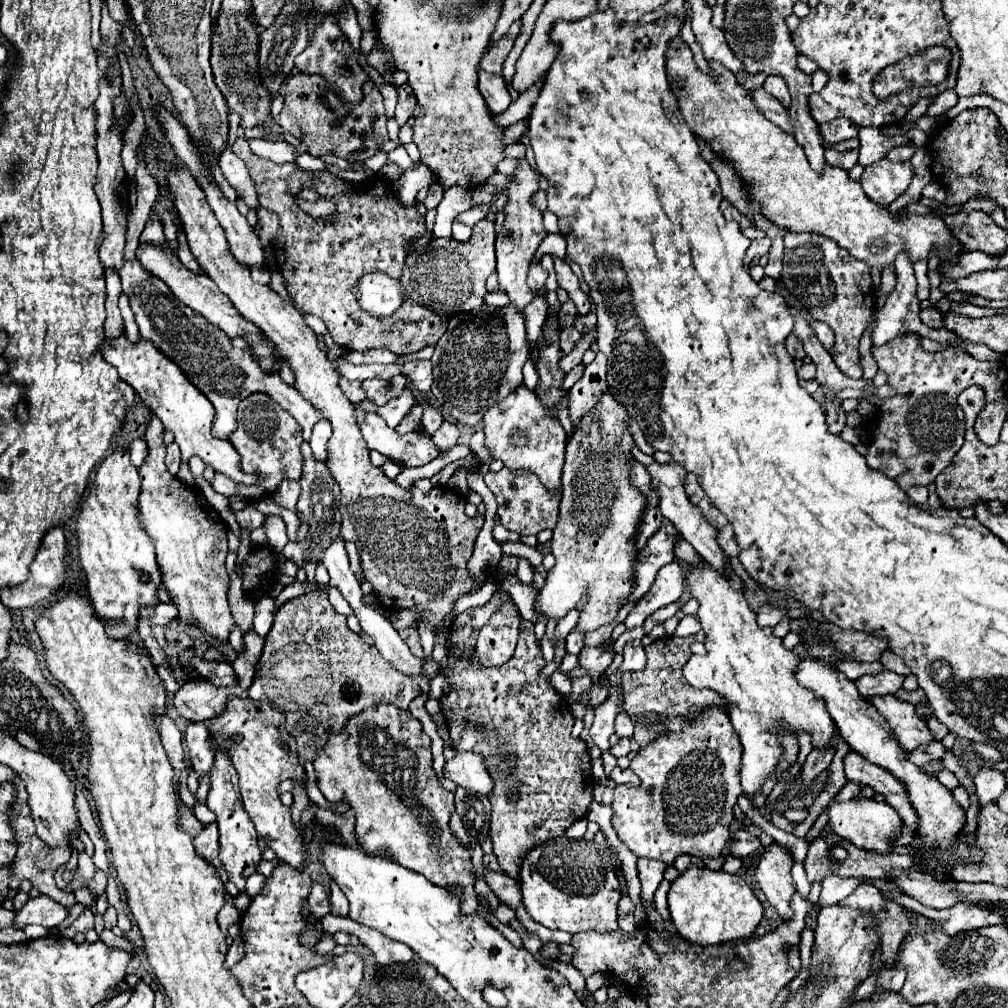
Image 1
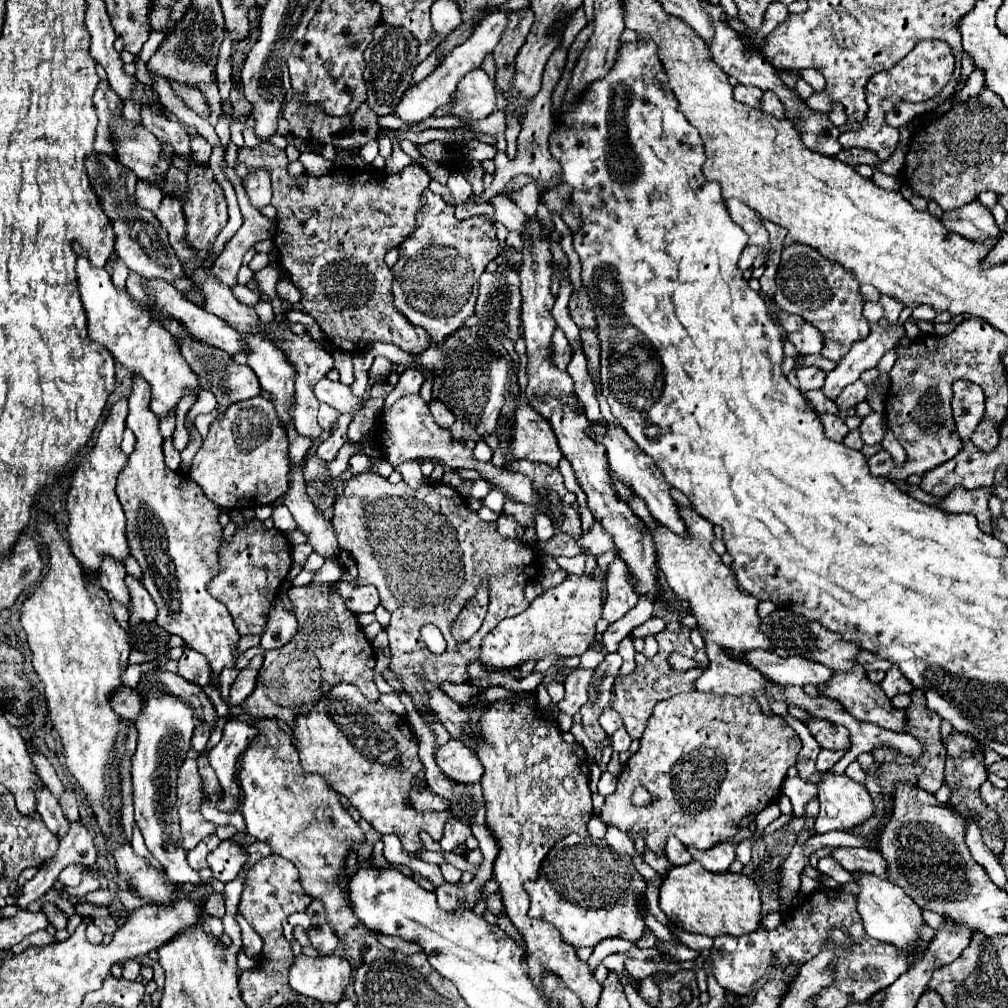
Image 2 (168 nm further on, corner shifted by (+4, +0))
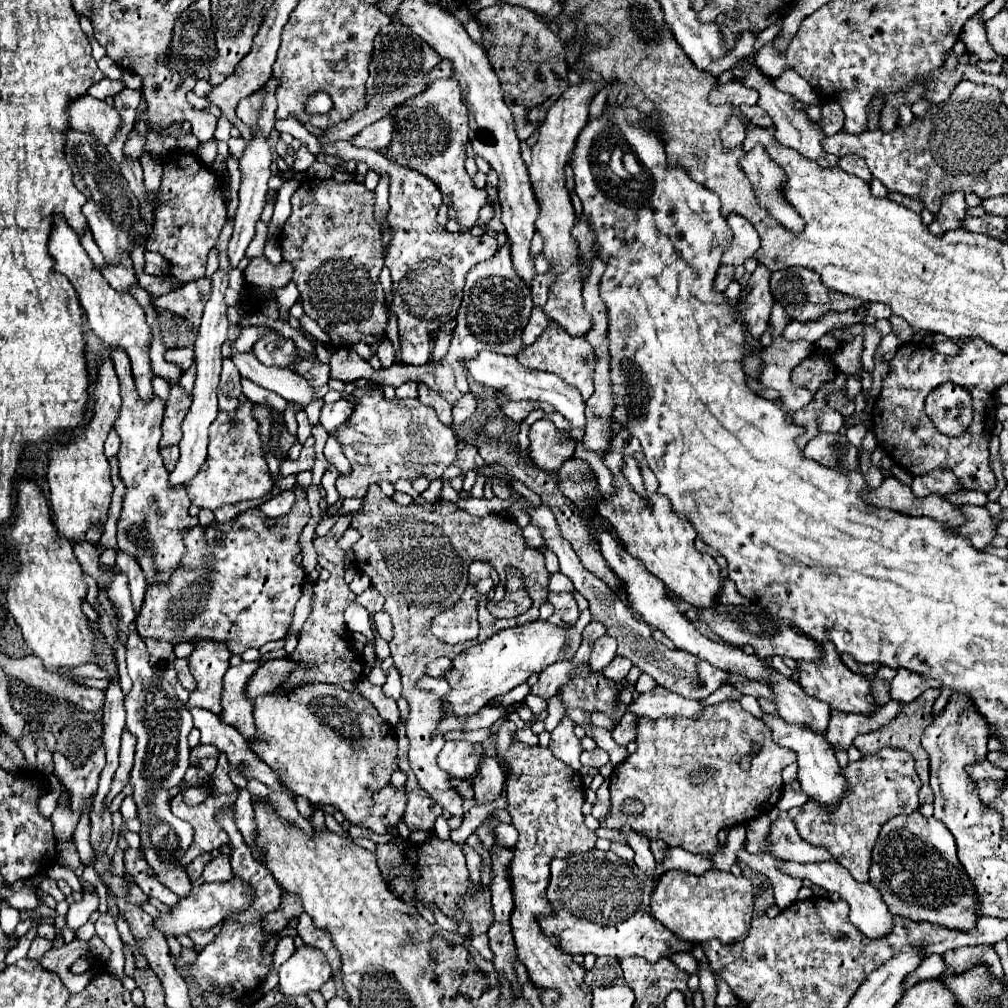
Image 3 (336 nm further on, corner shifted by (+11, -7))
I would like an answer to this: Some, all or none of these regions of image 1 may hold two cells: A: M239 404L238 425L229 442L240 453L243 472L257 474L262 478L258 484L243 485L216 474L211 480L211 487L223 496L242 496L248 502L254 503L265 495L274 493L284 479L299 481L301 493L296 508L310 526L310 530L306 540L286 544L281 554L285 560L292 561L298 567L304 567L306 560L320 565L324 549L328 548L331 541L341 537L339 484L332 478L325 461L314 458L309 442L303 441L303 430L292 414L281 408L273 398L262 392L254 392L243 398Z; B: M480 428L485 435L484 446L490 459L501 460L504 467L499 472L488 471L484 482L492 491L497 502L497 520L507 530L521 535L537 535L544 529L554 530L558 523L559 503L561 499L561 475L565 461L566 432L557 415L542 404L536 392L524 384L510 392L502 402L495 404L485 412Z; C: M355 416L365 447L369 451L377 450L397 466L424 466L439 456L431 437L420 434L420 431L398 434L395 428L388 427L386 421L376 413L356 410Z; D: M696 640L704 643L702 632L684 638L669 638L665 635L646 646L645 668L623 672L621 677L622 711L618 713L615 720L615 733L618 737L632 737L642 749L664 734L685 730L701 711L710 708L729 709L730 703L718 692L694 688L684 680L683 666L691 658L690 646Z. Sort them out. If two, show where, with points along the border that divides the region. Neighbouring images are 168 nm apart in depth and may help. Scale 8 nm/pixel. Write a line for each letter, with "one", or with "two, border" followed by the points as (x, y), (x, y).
A: two, border (303, 441), (299, 446), (303, 460), (302, 474), (299, 477), (299, 481)
B: two, border (504, 467), (530, 471), (550, 493), (556, 490), (559, 491)
C: one
D: two, border (622, 710), (633, 723), (631, 736)

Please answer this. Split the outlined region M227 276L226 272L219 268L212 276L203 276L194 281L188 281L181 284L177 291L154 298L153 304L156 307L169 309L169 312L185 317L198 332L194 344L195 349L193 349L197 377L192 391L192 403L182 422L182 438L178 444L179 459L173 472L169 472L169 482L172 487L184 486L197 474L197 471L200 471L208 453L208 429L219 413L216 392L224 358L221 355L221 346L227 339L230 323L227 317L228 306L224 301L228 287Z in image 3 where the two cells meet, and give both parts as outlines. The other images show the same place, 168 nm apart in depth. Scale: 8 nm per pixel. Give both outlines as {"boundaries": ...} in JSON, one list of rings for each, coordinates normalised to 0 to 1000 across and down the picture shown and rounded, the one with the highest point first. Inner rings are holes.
{"boundaries":[[[[218,266],[210,272],[209,294],[203,302],[199,321],[195,327],[196,333],[192,341],[193,346],[191,346],[193,348],[192,359],[193,364],[195,364],[195,374],[190,388],[190,400],[188,400],[188,406],[181,419],[181,435],[177,440],[178,455],[174,464],[172,464],[172,468],[168,468],[168,478],[171,483],[183,482],[195,470],[195,467],[198,467],[206,449],[206,426],[217,410],[214,389],[222,355],[219,352],[219,343],[225,336],[228,320],[225,314],[226,304],[222,299],[226,285],[225,274],[224,270]]],[[[201,274],[180,282],[176,289],[170,289],[153,296],[152,302],[155,305],[168,307],[168,310],[177,311],[177,313],[184,314],[195,328],[209,290],[210,274]]]]}

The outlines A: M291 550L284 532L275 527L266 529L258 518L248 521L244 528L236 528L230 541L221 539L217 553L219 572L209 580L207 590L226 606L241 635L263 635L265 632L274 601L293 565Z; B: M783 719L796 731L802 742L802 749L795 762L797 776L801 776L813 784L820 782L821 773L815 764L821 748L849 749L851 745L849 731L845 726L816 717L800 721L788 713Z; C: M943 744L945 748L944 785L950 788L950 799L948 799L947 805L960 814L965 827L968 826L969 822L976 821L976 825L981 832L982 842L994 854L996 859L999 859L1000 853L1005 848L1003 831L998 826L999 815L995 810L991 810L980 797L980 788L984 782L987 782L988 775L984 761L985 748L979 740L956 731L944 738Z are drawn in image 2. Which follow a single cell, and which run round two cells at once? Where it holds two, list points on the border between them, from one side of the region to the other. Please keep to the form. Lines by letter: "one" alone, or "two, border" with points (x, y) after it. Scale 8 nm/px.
A: one
B: two, border (803, 721), (809, 733), (821, 747)
C: one

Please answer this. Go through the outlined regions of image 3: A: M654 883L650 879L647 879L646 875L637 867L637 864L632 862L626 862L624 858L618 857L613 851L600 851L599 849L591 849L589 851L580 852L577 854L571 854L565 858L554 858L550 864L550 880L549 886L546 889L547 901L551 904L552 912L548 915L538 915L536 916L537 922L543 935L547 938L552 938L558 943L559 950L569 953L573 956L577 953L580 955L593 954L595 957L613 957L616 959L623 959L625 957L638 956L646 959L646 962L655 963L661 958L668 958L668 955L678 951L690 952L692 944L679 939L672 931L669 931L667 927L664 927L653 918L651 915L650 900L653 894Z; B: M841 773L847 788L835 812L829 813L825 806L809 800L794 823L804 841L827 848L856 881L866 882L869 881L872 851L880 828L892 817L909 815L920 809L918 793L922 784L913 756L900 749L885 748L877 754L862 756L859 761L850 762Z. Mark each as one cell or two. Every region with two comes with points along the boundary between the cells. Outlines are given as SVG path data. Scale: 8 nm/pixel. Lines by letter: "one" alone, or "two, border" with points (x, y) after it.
A: one
B: one

